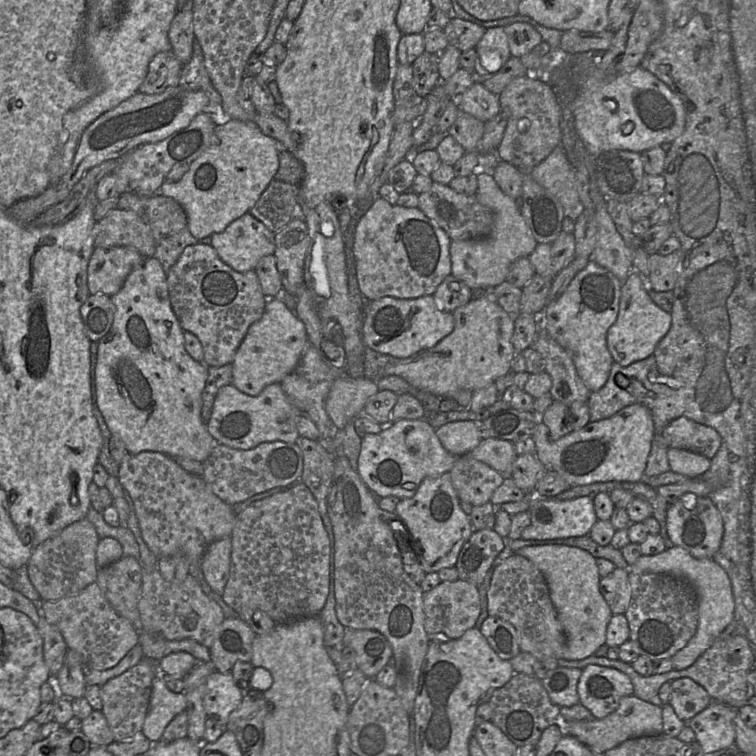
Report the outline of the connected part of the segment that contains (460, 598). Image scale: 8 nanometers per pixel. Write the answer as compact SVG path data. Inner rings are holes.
M464 580L441 581L431 591L424 593L424 628L432 638L458 639L466 630L475 627L481 613L478 585Z

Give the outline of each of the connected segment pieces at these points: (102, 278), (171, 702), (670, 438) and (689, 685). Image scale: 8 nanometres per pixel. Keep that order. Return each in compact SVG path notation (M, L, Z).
M95 247L87 269L90 295L113 296L122 288L128 275L144 260L145 257L131 247Z
M155 677L152 682L150 706L142 731L153 742L161 741L165 728L179 713L187 711L184 693L169 690L162 677Z
M686 417L672 420L662 430L663 443L670 448L678 448L700 453L712 459L718 452L722 438L713 427Z
M679 678L671 684L672 693L669 704L684 722L688 722L706 709L712 701L709 693L693 679Z

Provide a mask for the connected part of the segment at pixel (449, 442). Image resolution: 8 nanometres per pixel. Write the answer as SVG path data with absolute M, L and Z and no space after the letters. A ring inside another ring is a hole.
M455 421L435 430L443 448L454 456L462 456L476 448L481 440L481 432L473 421Z

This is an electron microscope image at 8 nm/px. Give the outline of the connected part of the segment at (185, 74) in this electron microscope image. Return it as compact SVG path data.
M199 41L193 42L193 54L190 62L183 66L179 85L187 90L204 91L210 102L222 104L222 96L214 87L206 69L204 53Z

